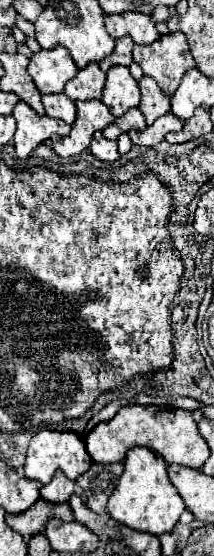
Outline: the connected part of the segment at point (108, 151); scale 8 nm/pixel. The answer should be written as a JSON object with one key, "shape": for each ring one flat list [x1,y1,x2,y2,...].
{"shape":[[95,132,93,136,93,142,89,146,89,152,103,160,103,162,115,162,119,158,119,152,117,152,117,142,109,142,107,138,103,138,101,132]]}

